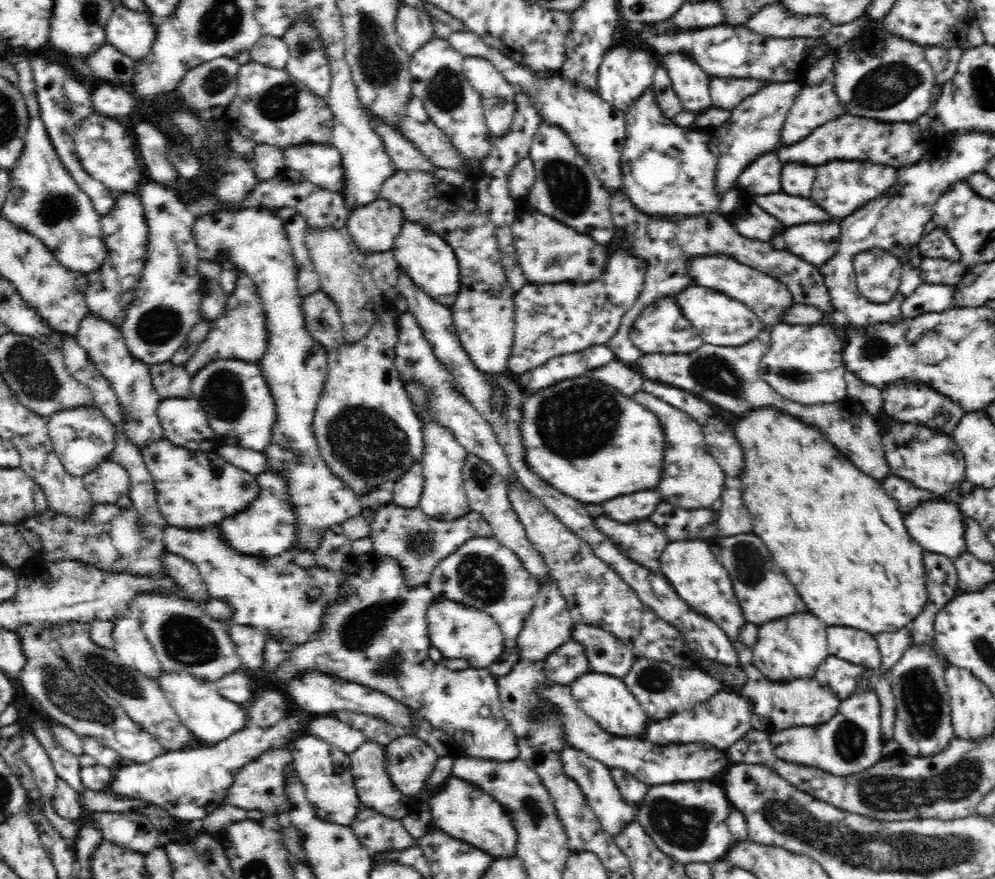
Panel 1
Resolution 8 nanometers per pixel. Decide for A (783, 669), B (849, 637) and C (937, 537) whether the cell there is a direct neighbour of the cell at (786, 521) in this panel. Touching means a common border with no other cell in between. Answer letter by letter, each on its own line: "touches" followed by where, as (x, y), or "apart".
A: touches (819, 618)
B: touches (853, 628)
C: touches (910, 535)

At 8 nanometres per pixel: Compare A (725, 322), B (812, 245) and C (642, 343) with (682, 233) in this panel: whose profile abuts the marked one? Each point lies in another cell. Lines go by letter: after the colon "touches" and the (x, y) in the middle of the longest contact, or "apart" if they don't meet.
A: touches (682, 289)
B: touches (800, 257)
C: touches (637, 317)

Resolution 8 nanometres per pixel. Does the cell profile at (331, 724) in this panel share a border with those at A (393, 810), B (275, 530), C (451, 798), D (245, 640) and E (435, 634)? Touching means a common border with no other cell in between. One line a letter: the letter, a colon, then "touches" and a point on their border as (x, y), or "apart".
A: touches (358, 746)
B: apart
C: apart
D: apart
E: apart

